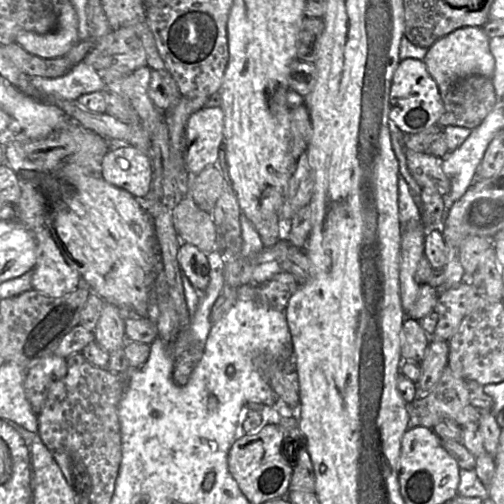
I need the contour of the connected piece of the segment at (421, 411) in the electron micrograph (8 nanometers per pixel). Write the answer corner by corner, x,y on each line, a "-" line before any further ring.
447,365
438,383
427,393
419,393
418,388
417,397
407,405
410,427
427,428
433,428
444,419
452,419
462,427
468,423
479,423
482,415
493,412
493,408
494,400
485,393
482,384
459,377

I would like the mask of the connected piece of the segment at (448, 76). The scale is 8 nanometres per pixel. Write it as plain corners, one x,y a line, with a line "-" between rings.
463,27
440,38
427,49
423,61
437,83
441,97
446,95
452,84
469,75
476,74
492,78
495,60
489,48
489,41
490,38
483,27

